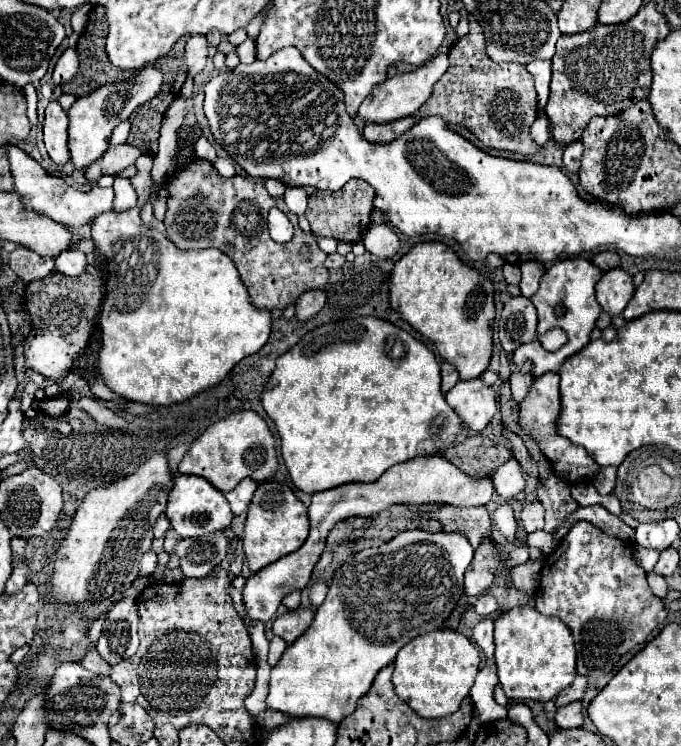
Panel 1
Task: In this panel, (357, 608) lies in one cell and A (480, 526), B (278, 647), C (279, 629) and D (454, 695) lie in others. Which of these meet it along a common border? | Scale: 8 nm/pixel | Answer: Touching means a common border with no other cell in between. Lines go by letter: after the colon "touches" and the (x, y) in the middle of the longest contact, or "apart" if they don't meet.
A: touches (453, 532)
B: touches (281, 656)
C: touches (306, 629)
D: touches (412, 639)

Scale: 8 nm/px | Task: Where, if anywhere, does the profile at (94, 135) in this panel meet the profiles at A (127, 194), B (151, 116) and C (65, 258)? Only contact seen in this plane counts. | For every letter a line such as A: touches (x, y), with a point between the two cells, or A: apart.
A: apart
B: touches (144, 102)
C: apart

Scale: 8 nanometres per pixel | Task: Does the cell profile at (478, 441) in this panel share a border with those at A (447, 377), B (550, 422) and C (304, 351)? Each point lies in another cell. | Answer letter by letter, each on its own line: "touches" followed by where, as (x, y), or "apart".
A: apart
B: apart
C: touches (447, 446)

